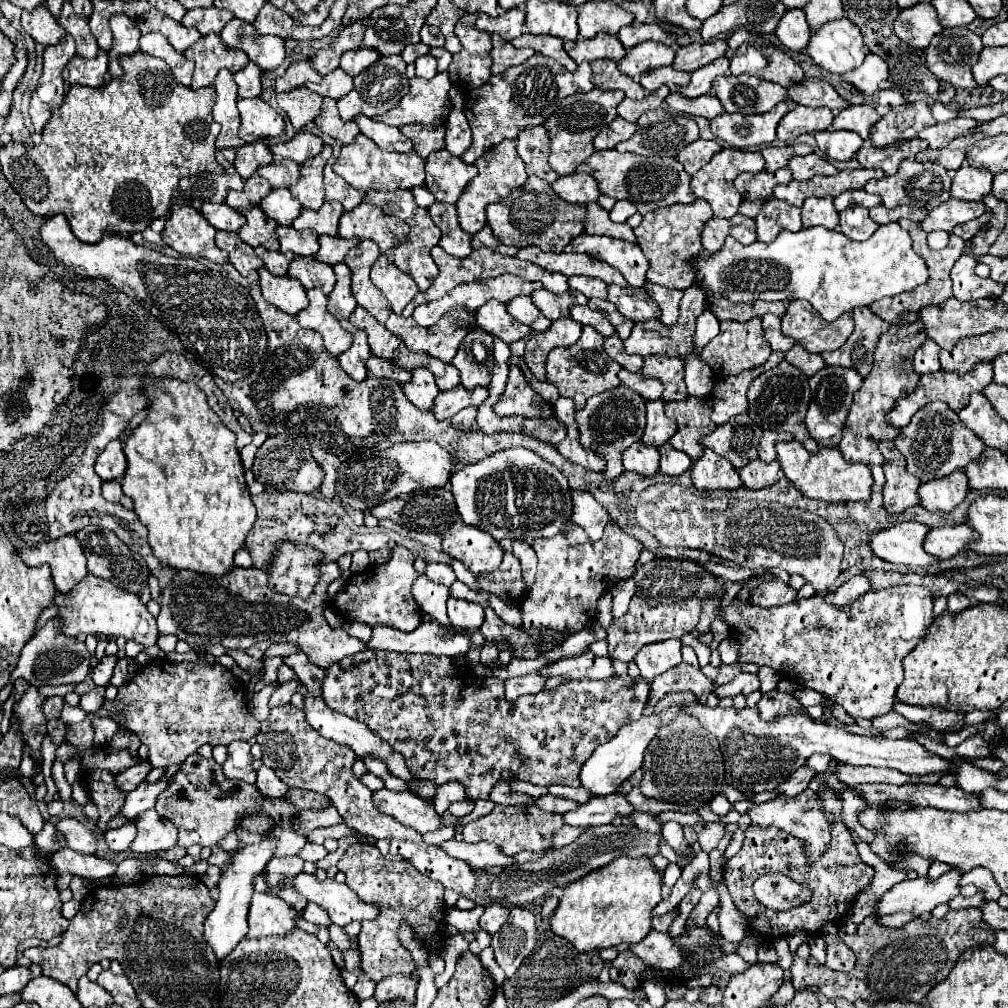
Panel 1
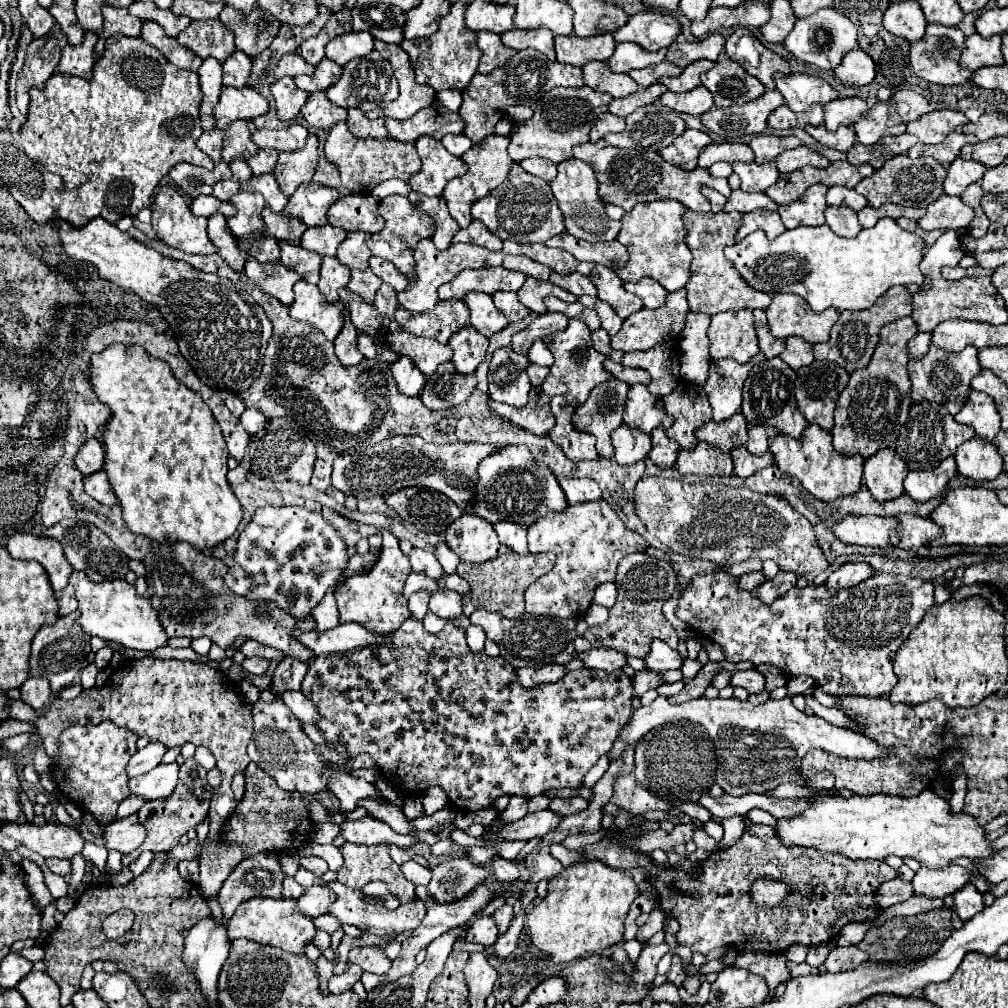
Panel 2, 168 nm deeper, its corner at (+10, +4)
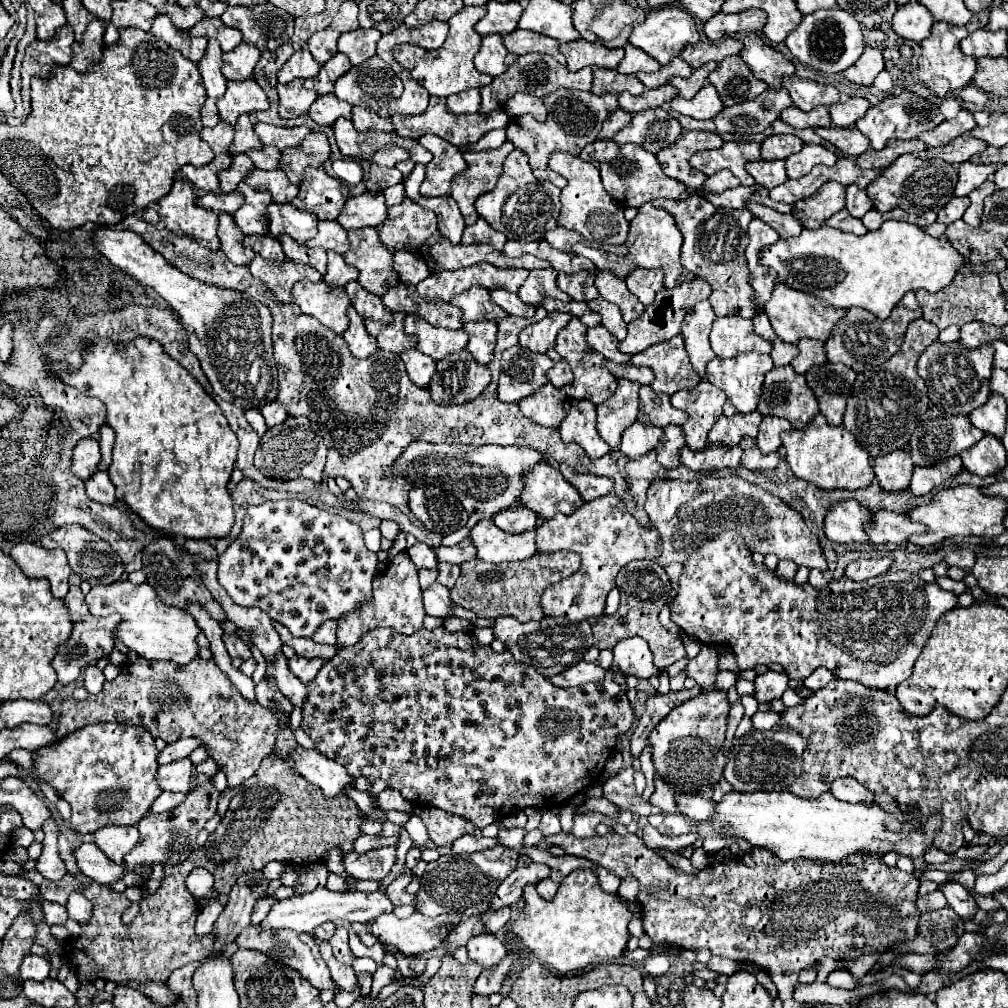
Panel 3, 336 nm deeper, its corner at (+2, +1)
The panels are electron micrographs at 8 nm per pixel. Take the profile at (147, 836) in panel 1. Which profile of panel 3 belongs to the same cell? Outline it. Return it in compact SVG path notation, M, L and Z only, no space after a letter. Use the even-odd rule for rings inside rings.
M104 826L94 832L96 846L116 864L124 862L124 856L136 848L140 840L136 826Z

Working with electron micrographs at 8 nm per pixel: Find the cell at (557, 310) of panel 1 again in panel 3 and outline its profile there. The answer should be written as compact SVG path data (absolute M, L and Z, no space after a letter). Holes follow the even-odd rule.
M546 268L546 270L530 270L530 276L526 278L524 286L520 288L518 296L532 306L540 306L544 298L552 296L558 298L562 302L570 302L572 298L568 294L564 294L558 286L556 286L556 270Z

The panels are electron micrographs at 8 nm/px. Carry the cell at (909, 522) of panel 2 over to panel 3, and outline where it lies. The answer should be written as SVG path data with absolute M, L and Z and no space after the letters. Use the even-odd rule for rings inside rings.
M872 510L874 522L868 528L870 540L874 544L904 544L912 534L924 534L926 526L920 522L912 522L906 514Z

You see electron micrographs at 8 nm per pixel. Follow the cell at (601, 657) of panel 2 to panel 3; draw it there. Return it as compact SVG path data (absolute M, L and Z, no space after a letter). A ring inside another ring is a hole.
M628 638L614 646L614 666L622 676L650 678L658 674L658 668L652 664L652 652L642 638Z

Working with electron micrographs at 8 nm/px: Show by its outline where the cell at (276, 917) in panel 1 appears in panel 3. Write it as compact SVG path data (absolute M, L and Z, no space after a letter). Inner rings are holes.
M250 924L246 926L240 936L236 938L236 944L240 948L250 948L250 950L260 950L268 956L274 956L278 962L298 970L312 986L316 986L318 990L322 988L334 988L336 984L332 982L330 978L330 970L326 966L326 962L322 960L320 956L320 948L314 940L314 936L310 936L307 933L297 933L290 929L273 929L273 930L262 930L260 924Z

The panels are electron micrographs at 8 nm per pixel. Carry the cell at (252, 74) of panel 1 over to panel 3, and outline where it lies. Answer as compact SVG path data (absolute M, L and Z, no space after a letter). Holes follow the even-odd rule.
M244 42L238 44L236 50L224 54L224 76L236 82L244 82L252 78L258 58L260 58L260 50L256 50L256 46L248 46Z

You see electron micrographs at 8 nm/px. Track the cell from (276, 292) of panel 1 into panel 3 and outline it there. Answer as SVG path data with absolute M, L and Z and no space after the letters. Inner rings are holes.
M256 256L248 268L250 268L252 276L260 278L274 292L274 296L284 304L292 302L292 286L298 280L304 280L304 278L308 278L312 282L322 280L322 274L318 270L312 270L310 266L304 266L304 264L292 262L292 260L268 262L268 260Z

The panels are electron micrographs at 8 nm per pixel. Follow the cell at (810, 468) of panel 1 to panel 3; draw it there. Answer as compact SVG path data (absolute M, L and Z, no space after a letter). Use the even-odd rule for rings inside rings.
M816 414L812 424L804 430L790 430L782 434L782 446L786 448L786 460L794 476L812 482L820 490L856 490L866 488L874 480L874 470L870 466L870 456L862 450L848 430L842 426L830 426L822 414Z

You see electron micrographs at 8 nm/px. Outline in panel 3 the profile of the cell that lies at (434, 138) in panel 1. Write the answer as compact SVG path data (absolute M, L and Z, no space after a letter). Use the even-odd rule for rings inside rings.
M430 98L428 110L424 114L418 114L418 116L400 116L400 114L396 114L396 116L392 116L392 122L394 122L394 130L396 130L398 136L406 136L406 138L418 140L424 134L436 134L440 138L446 138L450 144L458 146L458 144L464 144L464 142L476 142L488 130L506 126L508 124L508 116L502 110L494 110L488 116L482 116L482 114L462 114L460 116L460 114L452 114L448 110L446 98Z

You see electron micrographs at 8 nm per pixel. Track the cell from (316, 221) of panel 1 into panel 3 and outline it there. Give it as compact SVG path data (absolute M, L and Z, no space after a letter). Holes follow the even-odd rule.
M324 168L308 170L292 206L316 214L318 220L336 220L348 200L348 192L340 190L342 184L338 178L328 176Z

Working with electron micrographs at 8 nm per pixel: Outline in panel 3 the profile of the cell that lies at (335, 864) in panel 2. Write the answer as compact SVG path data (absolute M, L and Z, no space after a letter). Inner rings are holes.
M382 846L378 850L370 850L366 854L346 852L342 856L344 868L350 876L362 880L382 880L390 874L392 864L396 862L396 846Z

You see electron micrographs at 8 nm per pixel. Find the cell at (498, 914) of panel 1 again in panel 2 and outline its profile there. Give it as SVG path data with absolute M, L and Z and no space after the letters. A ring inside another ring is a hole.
M480 917L480 919L476 919L474 925L466 933L466 941L480 943L484 947L494 945L496 939L498 939L498 929L496 929L492 917Z

